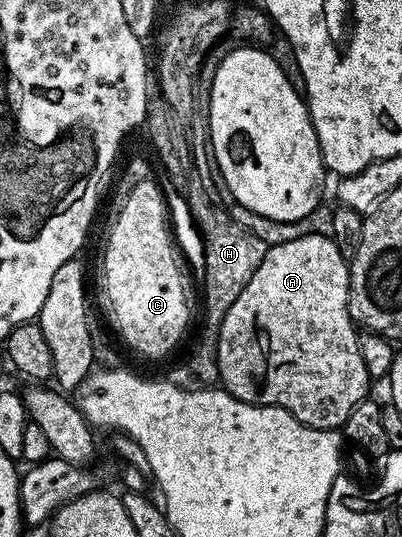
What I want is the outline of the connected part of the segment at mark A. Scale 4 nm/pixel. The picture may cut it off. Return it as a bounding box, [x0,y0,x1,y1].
[217,234,372,430]

